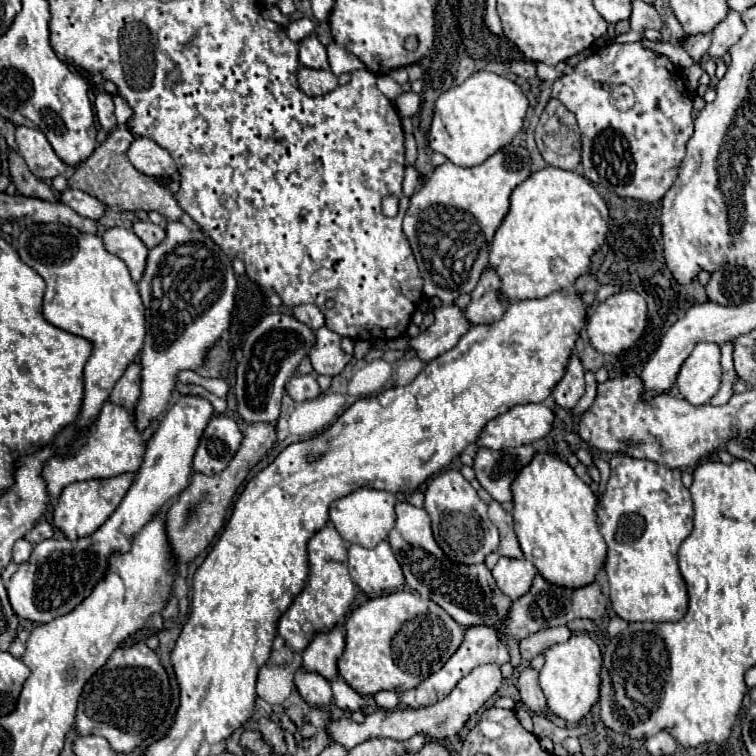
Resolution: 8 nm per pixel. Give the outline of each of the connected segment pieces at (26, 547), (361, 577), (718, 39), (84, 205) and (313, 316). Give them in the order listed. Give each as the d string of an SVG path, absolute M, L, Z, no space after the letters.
M25 538L17 540L17 542L15 542L15 546L13 546L13 562L15 562L15 564L27 562L27 560L29 560L29 556L31 556L31 550L33 550L33 546L31 546Z
M383 540L375 548L351 544L349 574L367 596L379 596L383 592L397 590L405 584L403 570L387 540Z
M729 12L727 18L715 28L715 32L711 34L711 46L707 50L707 54L711 56L713 62L719 62L723 58L723 54L739 42L739 38L743 36L745 28L743 28L743 20L739 12Z
M67 188L67 190L61 192L61 198L59 198L59 200L61 200L65 206L73 208L75 212L79 212L81 216L87 216L87 218L93 218L93 220L99 220L99 218L103 216L103 212L105 212L105 206L103 206L97 198L85 194L85 192L81 192L81 190Z
M315 304L295 306L295 308L293 308L293 316L297 316L297 318L303 320L309 328L315 328L315 330L325 324L325 316L323 316L321 308L317 308Z

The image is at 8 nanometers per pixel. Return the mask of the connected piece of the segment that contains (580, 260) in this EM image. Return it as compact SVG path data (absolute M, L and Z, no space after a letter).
M547 166L539 172L533 172L525 182L521 182L511 192L509 212L505 214L501 226L497 228L491 244L489 266L495 268L501 276L503 282L501 294L507 300L525 300L525 298L545 298L561 288L571 288L579 276L589 272L591 256L605 242L609 230L607 222L609 212L605 200L593 188L593 184L579 172L555 166Z

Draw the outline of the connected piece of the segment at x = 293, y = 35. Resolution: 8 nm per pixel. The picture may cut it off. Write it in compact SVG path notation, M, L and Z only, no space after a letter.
M301 18L301 20L291 22L291 24L287 26L287 34L289 34L289 38L291 38L293 42L301 42L301 40L307 38L309 34L313 34L313 30L315 30L315 22L309 20L309 18Z

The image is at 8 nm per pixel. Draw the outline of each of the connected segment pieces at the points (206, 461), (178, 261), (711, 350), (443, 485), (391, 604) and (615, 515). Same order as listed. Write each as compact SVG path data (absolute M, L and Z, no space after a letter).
M215 416L207 424L199 448L193 458L193 470L201 474L217 474L235 456L241 444L241 430L235 420L227 416Z
M169 222L165 242L149 250L147 268L143 272L143 278L139 280L139 292L145 304L147 338L141 350L141 394L133 414L135 414L135 428L143 432L169 408L177 384L177 374L181 370L201 368L207 360L209 348L229 328L237 292L237 278L231 266L231 258L209 236L205 236L199 230L197 232L187 230L181 222Z
M701 342L683 362L683 368L677 374L677 388L691 406L703 406L717 394L721 374L719 346Z
M443 470L429 480L425 492L425 510L433 524L433 534L443 552L461 564L483 562L487 554L497 550L499 532L487 516L487 504L477 496L475 488L461 476L459 470Z
M397 590L359 606L347 618L347 646L339 658L339 676L359 694L411 690L437 672L461 646L463 628L433 600Z
M617 454L609 460L611 478L605 494L597 502L597 524L609 546L605 570L609 576L609 598L619 618L627 622L677 622L687 612L687 588L679 572L677 550L681 542L693 532L693 502L689 490L681 482L679 470L669 470L651 460L635 460Z

